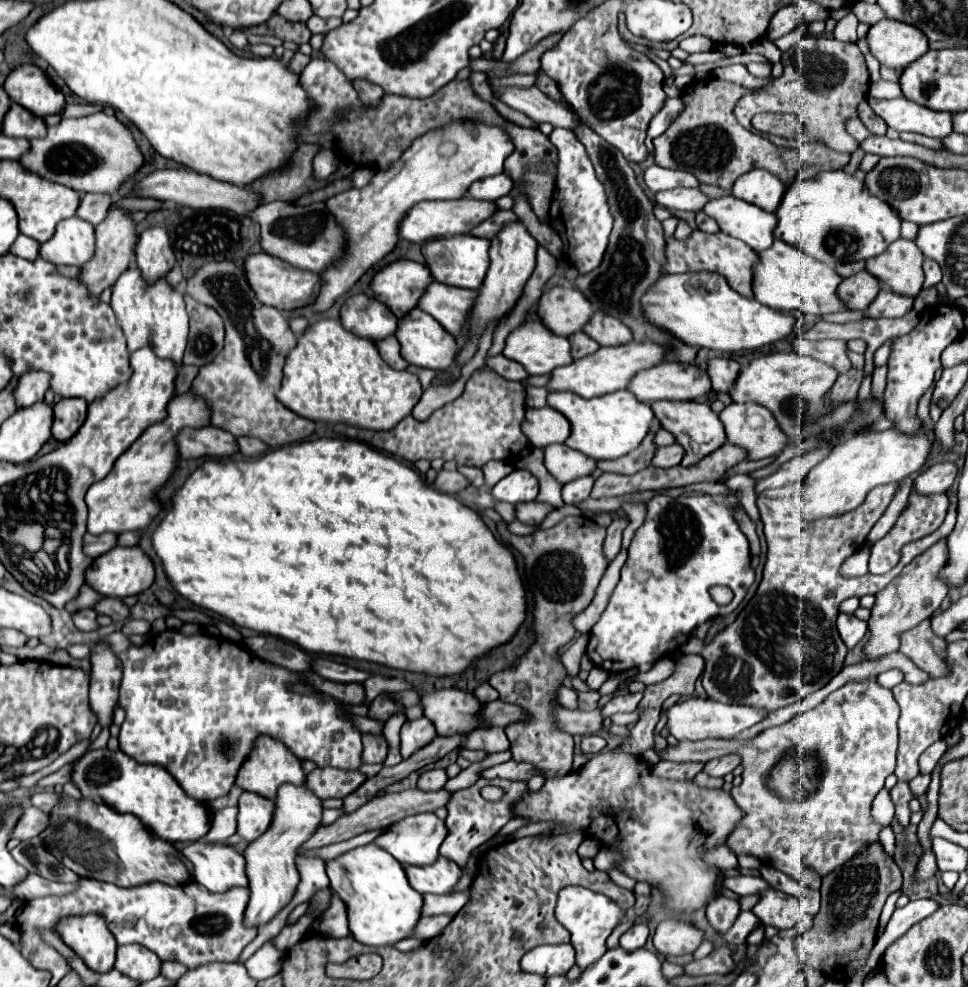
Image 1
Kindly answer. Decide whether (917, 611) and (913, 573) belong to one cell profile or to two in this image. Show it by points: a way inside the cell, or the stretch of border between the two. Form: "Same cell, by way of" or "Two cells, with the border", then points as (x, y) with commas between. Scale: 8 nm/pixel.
Same cell, by way of (917, 592)

